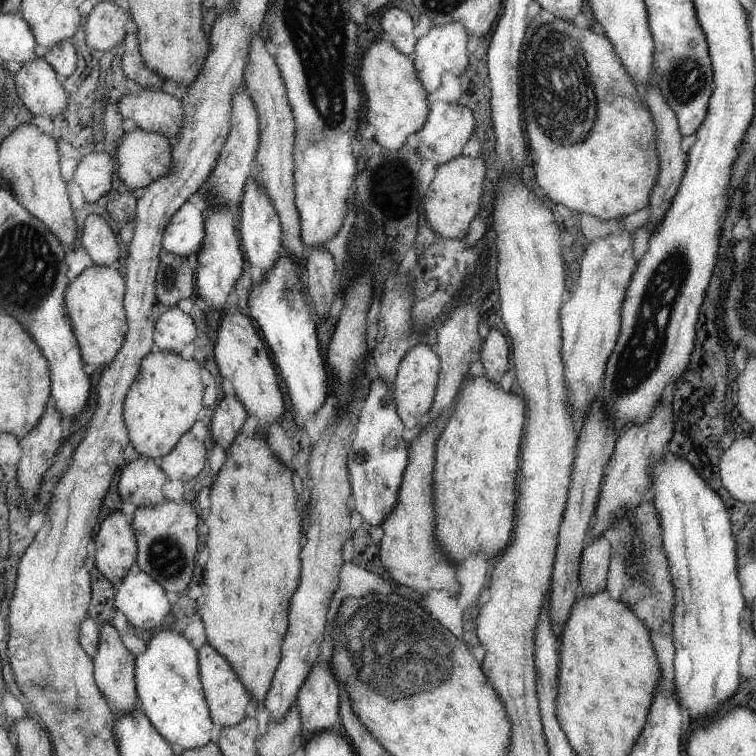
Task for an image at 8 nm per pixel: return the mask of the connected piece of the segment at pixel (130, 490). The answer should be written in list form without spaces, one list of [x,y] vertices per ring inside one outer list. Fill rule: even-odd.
[[[140,455],[140,458],[122,468],[118,492],[123,502],[132,502],[137,508],[152,508],[166,502],[164,486],[168,480],[168,474],[156,466],[154,459]]]

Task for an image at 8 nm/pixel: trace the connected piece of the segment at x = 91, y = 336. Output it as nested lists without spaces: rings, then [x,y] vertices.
[[[106,265],[85,268],[65,291],[65,305],[70,320],[73,320],[74,332],[78,344],[81,344],[82,356],[86,364],[108,366],[121,350],[124,334],[128,334],[128,316],[124,316],[124,280],[122,276]]]

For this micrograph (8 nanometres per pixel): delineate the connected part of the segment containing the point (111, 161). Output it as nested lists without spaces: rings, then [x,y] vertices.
[[[88,154],[73,173],[73,183],[81,188],[87,202],[96,202],[112,188],[117,162],[110,154]]]

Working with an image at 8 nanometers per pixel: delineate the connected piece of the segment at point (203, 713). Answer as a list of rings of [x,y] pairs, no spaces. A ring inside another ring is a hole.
[[[161,631],[156,634],[147,646],[146,652],[136,657],[135,684],[139,708],[145,713],[154,727],[169,743],[182,746],[184,750],[202,748],[210,742],[212,720],[209,706],[200,684],[201,670],[198,670],[196,648],[182,636],[181,631]]]

